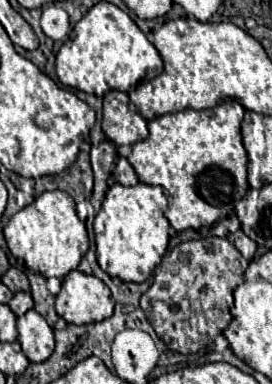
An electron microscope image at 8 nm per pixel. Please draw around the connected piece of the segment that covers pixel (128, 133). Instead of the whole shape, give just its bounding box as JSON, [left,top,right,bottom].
[103,91,147,145]

